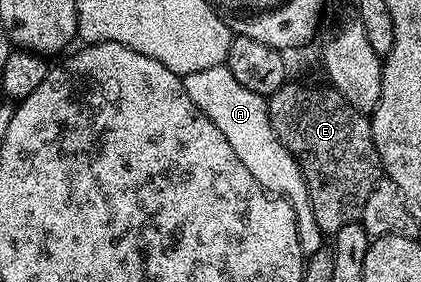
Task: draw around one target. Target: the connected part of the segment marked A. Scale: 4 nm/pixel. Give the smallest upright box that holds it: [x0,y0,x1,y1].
[182,65,325,256]

